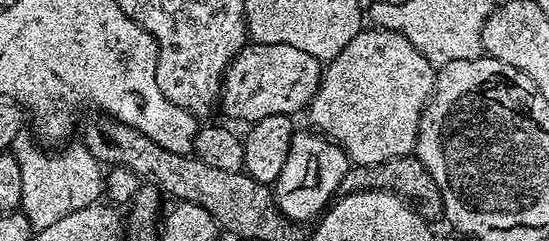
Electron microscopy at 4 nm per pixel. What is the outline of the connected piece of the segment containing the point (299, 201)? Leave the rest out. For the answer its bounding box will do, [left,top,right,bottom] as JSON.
[273,129,353,225]

